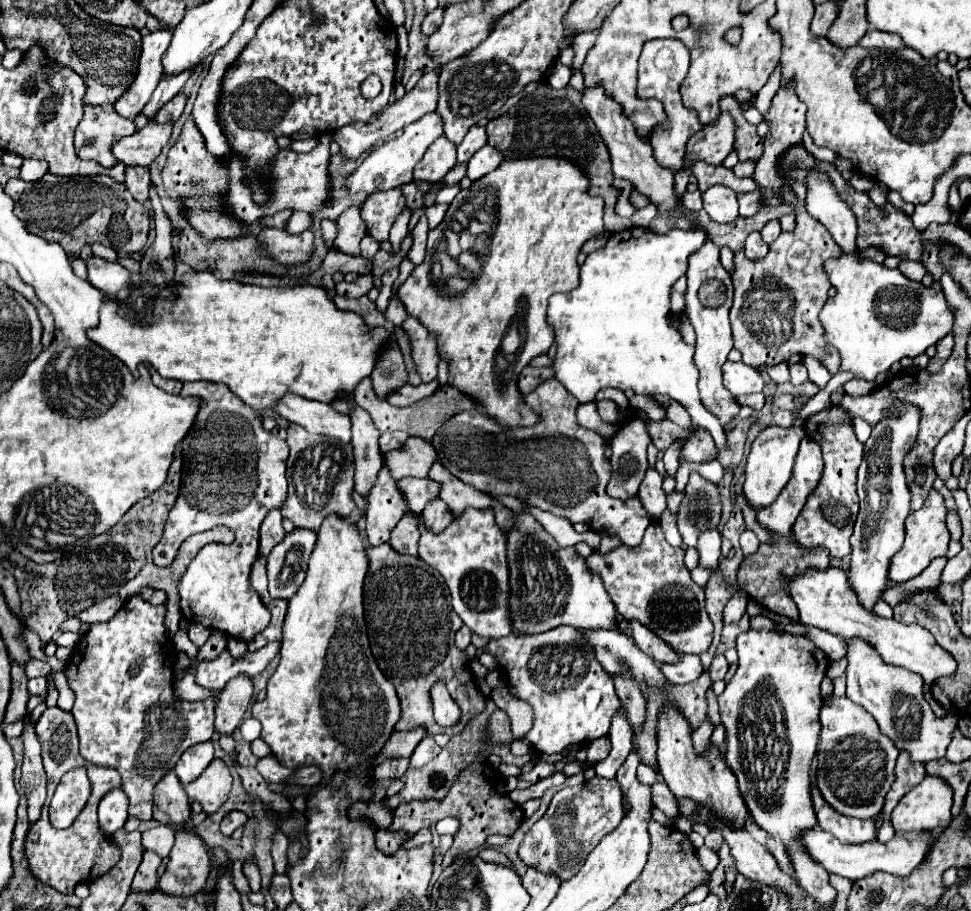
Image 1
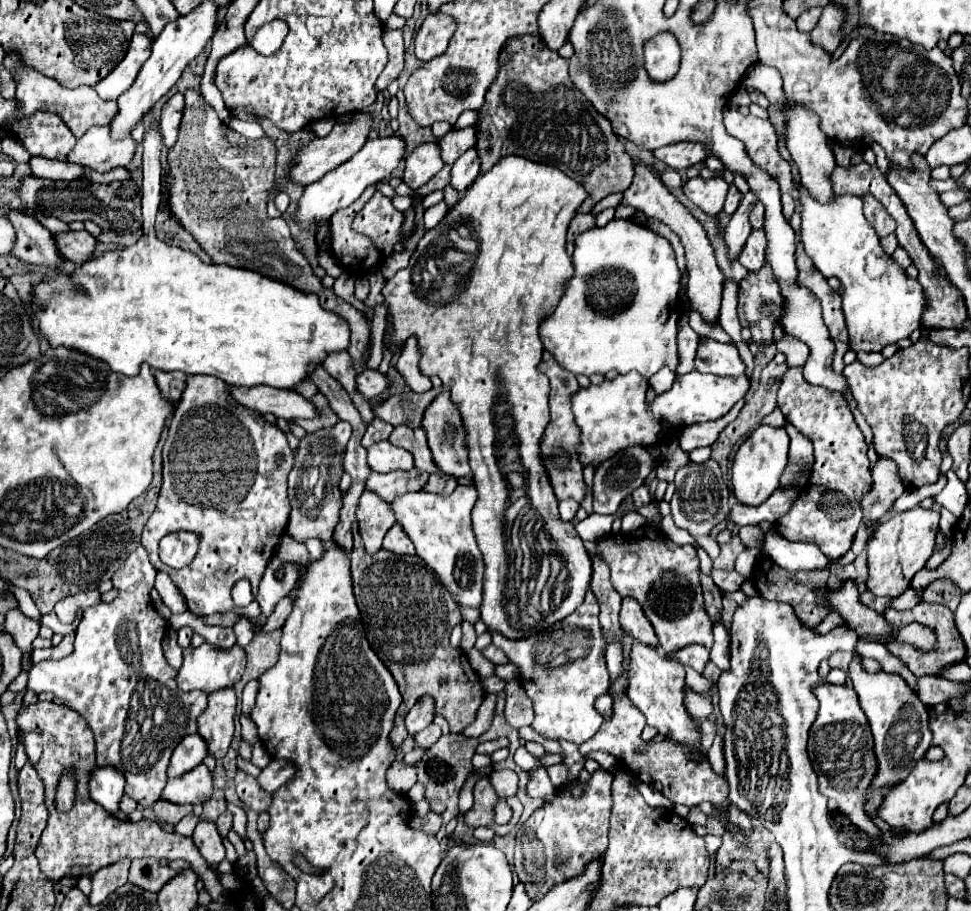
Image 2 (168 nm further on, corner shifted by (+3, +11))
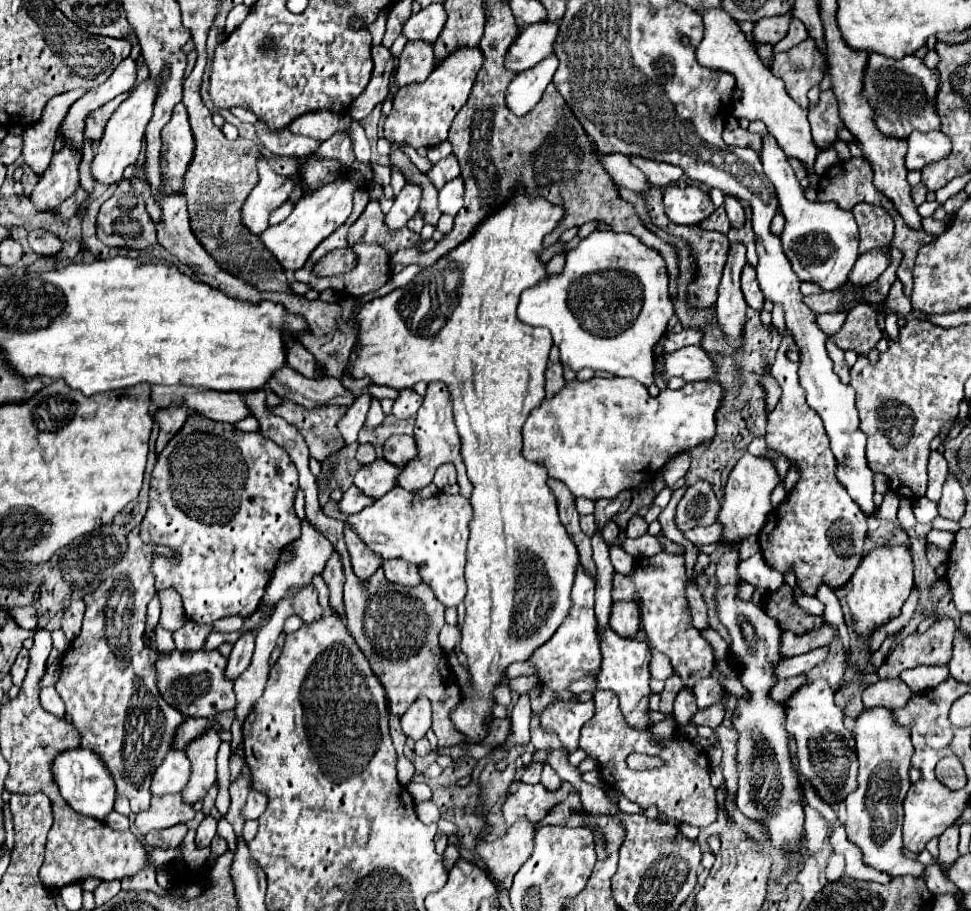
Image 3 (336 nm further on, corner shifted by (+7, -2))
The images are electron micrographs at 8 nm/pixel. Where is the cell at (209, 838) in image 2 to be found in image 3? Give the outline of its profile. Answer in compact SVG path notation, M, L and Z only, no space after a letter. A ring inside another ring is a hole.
M207 816L197 828L197 836L195 836L197 848L209 848L215 834L217 834L217 820L213 816Z

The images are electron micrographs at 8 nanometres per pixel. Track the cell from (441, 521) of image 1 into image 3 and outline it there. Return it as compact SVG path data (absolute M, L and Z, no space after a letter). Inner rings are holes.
M449 464L439 466L439 468L437 468L437 474L435 474L435 478L433 478L433 484L437 486L439 492L443 492L445 486L455 484L455 470L453 470L453 466L449 466Z

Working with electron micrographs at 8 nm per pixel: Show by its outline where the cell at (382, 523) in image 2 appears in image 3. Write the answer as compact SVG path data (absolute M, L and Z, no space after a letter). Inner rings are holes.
M345 528L345 544L349 548L351 564L353 564L357 578L367 580L381 566L381 558L359 538L359 534L355 530Z

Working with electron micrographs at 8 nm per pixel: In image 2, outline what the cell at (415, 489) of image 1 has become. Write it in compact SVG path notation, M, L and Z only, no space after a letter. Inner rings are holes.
M419 469L395 471L395 473L369 473L365 481L365 491L377 493L383 501L391 503L395 497L407 491L421 491L427 485L429 475Z

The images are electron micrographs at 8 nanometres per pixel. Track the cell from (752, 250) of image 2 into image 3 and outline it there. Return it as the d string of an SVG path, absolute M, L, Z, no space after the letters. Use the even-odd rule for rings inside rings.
M745 264L743 268L743 274L741 274L741 290L745 294L745 300L751 308L755 308L757 312L761 312L763 308L763 294L761 294L761 288L757 286L757 280L755 280L755 268L751 264Z

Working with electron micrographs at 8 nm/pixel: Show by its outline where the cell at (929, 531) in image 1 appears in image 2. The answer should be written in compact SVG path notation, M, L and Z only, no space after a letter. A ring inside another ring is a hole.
M915 507L905 513L897 513L883 521L875 533L873 539L869 539L867 549L867 579L865 585L873 595L883 597L899 597L911 587L911 579L917 571L923 569L925 561L933 555L935 535L939 527L939 513Z

